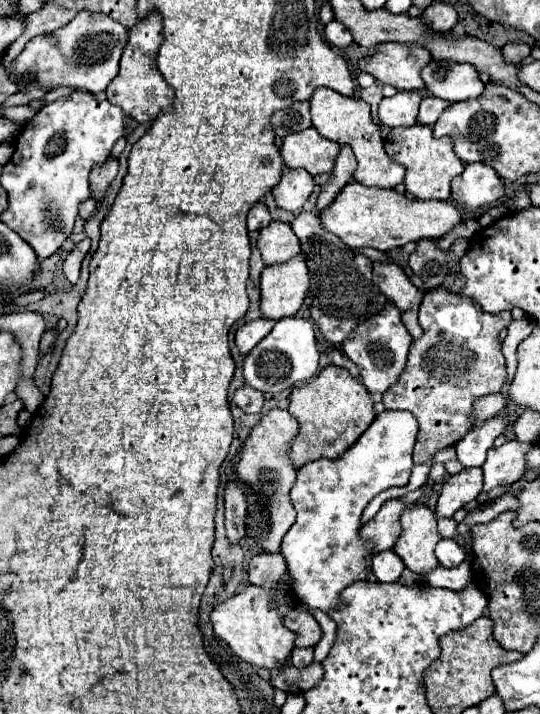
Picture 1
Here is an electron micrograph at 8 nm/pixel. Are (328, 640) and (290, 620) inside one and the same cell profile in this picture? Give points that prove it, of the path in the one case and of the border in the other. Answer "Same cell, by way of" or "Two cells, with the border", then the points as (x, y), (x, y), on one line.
Two cells, with the border (313, 612), (316, 622), (318, 622), (320, 628), (322, 629), (322, 639), (320, 640), (320, 642), (318, 642), (318, 644), (316, 644), (316, 646)

